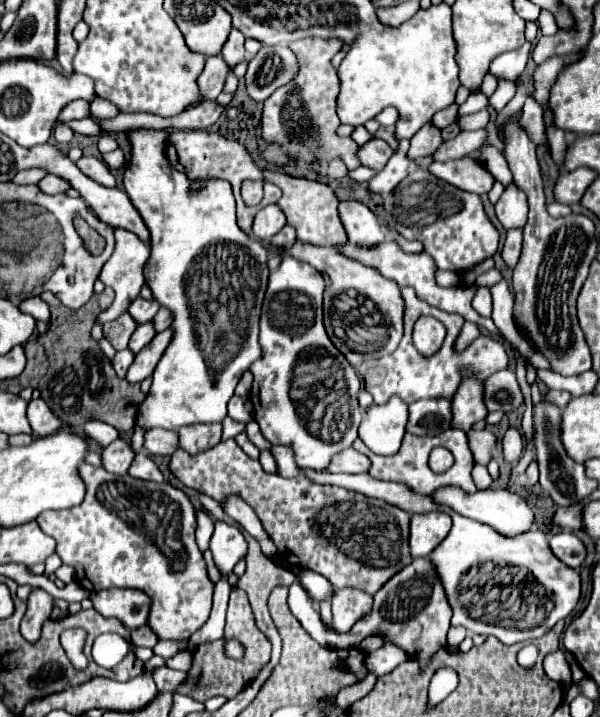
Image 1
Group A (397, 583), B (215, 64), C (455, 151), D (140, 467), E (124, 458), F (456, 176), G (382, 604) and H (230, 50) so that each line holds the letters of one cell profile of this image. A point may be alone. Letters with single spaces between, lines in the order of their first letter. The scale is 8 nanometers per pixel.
A G
B
C
D
E
F
H

